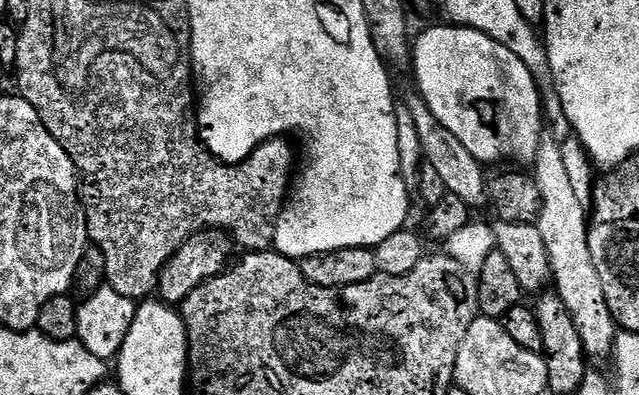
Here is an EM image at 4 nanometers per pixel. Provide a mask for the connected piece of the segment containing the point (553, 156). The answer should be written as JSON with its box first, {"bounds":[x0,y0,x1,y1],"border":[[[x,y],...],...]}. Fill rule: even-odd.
{"bounds":[534,140,618,359],"border":[[[556,140],[541,141],[534,163],[534,177],[540,193],[540,216],[535,225],[540,230],[546,256],[550,260],[554,292],[566,304],[578,332],[582,336],[585,355],[589,359],[605,358],[611,355],[618,327],[606,304],[602,292],[602,280],[598,268],[594,268],[594,256],[590,256],[588,243],[589,211],[586,202],[576,191],[576,182],[568,171],[568,162],[560,151],[561,143]]]}

